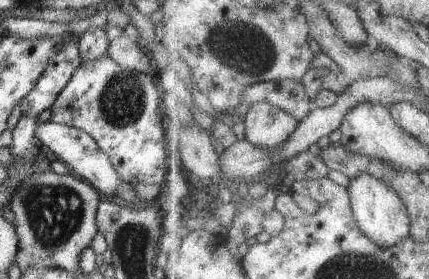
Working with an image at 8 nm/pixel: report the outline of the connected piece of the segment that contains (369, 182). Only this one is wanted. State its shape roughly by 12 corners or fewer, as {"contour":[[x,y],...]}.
{"contour":[[375,175],[351,179],[355,214],[379,246],[411,236],[409,205]]}

